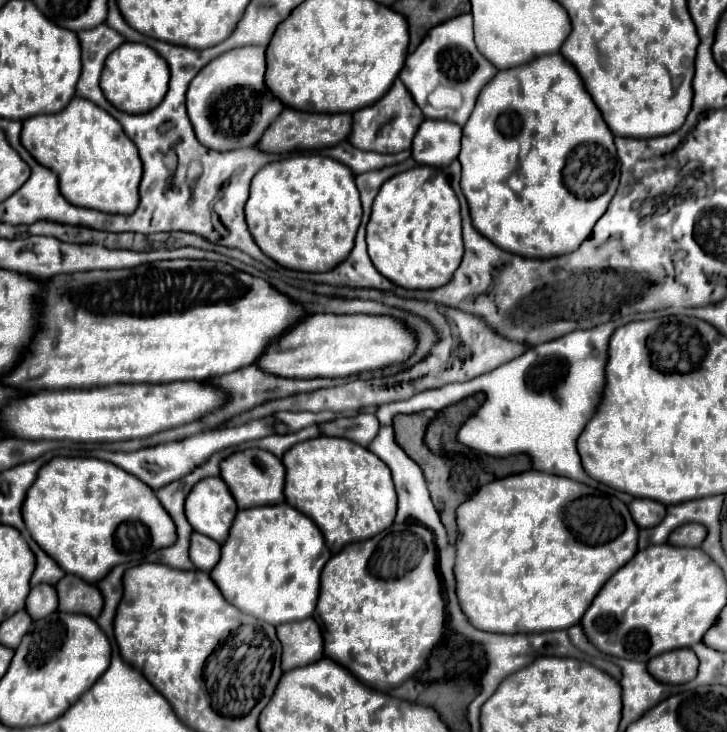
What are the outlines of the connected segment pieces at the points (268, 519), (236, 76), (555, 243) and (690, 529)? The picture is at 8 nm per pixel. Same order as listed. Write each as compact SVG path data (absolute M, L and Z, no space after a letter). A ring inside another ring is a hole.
M287 502L275 506L239 510L231 526L229 538L221 548L223 548L223 556L219 560L219 566L213 568L211 578L215 580L215 584L219 584L219 590L223 592L223 596L227 596L227 602L235 604L235 608L259 620L267 620L269 624L275 626L313 616L319 598L321 570L331 558L331 552L325 546L323 534L319 532L317 524L309 516L303 516Z
M241 46L223 52L211 60L199 74L191 80L187 90L187 112L195 128L199 142L211 150L227 152L235 148L253 148L261 140L263 132L273 124L279 112L285 108L279 98L275 98L267 84L267 48L265 46ZM217 134L235 136L217 136Z
M561 54L541 56L527 64L521 64L519 68L499 70L493 76L493 80L481 90L475 110L469 116L467 124L463 126L463 140L461 140L461 154L459 154L459 162L463 166L461 188L469 202L469 210L471 210L475 228L479 228L479 232L483 232L487 238L491 238L493 244L499 244L499 248L507 248L507 252L515 252L515 254L527 256L527 258L551 258L551 256L563 256L563 254L577 250L579 244L591 234L595 222L605 214L605 210L617 190L617 184L619 184L619 158L617 158L613 138L615 136L609 130L609 126L603 122L599 108L587 94L583 80L575 72L573 64L569 64Z
M683 524L669 536L669 544L701 546L705 538L707 538L707 528L703 524Z

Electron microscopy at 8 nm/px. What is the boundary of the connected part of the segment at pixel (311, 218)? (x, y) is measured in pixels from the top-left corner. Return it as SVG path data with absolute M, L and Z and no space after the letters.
M321 154L269 162L251 180L245 218L259 248L281 266L303 272L327 272L351 252L361 222L355 174L345 164Z

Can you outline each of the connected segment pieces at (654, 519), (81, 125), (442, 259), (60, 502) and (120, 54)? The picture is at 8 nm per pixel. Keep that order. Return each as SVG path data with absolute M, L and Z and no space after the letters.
M635 498L629 504L629 508L631 508L631 514L633 514L635 522L639 524L639 528L657 526L665 516L665 504L659 504L649 498Z
M75 96L71 104L57 114L41 114L23 120L23 146L47 168L59 176L63 196L77 206L95 208L109 214L131 214L139 204L139 182L143 178L143 162L137 146L123 132L123 126L91 100Z
M415 166L389 178L373 202L367 224L371 262L403 288L439 288L463 258L459 200L441 168Z
M53 458L47 462L29 488L25 504L23 504L23 518L27 530L31 532L33 540L67 572L75 574L89 584L97 584L103 580L117 564L125 562L139 562L147 554L171 546L177 540L175 524L169 512L163 512L155 490L147 488L139 478L131 476L129 472L121 470L119 466L97 460L97 458Z
M125 42L117 50L113 50L111 56L107 56L101 76L101 88L113 106L123 112L139 114L155 108L163 100L169 88L169 76L169 64L163 62L159 52L141 42Z

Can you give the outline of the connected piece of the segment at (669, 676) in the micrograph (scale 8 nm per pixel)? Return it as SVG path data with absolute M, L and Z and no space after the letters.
M679 648L651 658L647 668L651 668L651 674L665 684L685 684L697 676L699 658L691 648Z

